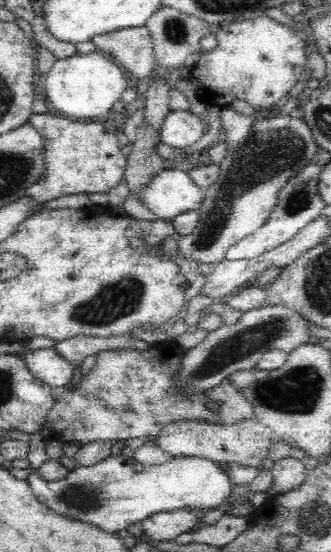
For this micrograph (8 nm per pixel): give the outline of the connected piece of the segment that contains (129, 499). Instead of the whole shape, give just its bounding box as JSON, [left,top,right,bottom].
[26,431,231,534]

